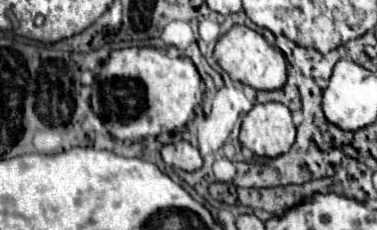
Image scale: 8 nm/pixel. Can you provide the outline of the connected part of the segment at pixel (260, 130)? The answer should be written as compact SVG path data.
M282 103L254 105L242 119L240 143L254 155L278 157L290 151L296 139L290 109Z

